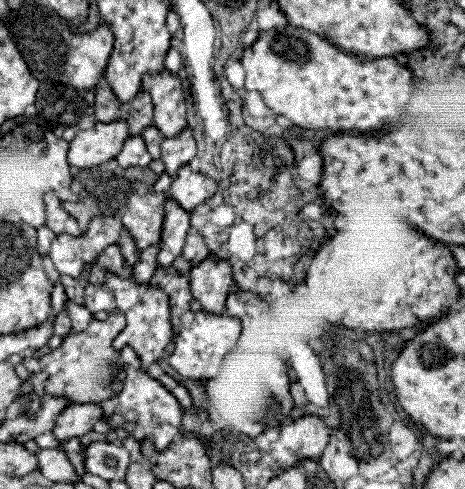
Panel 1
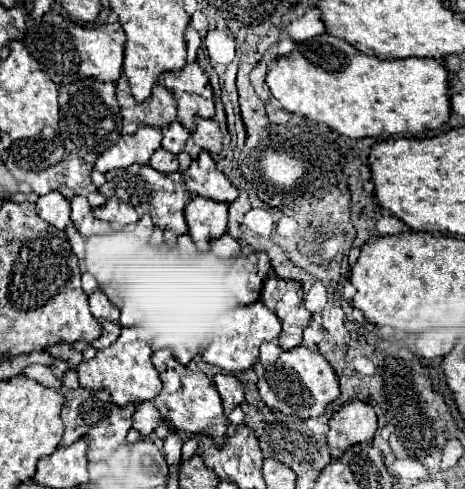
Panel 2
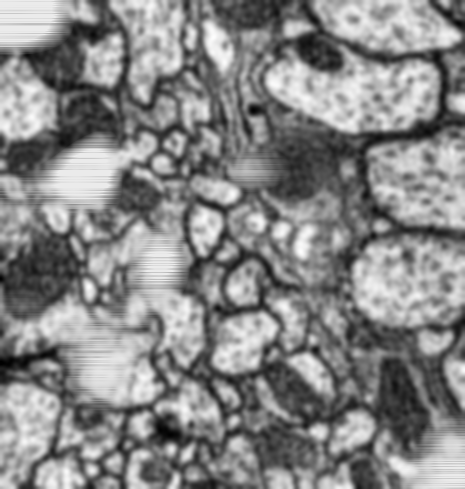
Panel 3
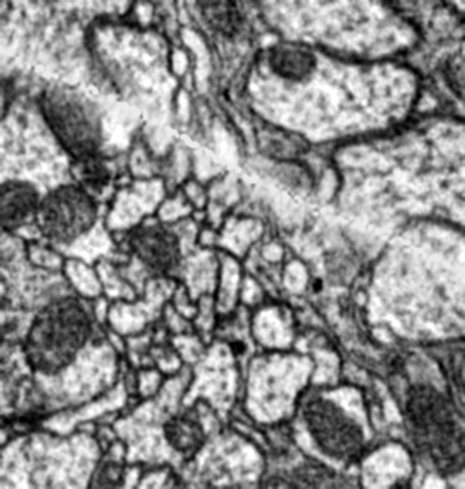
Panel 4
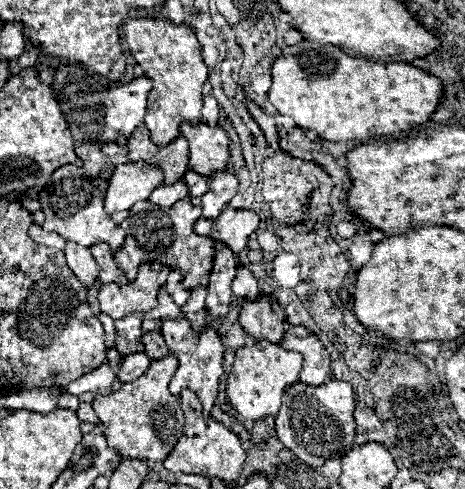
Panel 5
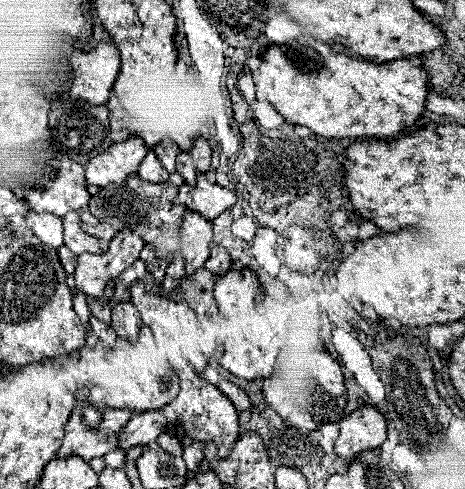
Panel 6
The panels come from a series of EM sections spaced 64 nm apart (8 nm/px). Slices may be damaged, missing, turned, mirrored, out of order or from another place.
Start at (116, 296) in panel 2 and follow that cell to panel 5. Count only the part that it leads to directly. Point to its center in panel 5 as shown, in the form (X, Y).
(128, 333)

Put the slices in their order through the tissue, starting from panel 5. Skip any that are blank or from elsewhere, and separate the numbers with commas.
5, 4, 1, 6, 3, 2

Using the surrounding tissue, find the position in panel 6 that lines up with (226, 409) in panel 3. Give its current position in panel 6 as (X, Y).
(237, 405)

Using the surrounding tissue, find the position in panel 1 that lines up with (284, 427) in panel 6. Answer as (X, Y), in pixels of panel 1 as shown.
(226, 422)

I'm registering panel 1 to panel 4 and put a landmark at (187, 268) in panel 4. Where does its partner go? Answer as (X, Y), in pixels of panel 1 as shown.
(134, 219)

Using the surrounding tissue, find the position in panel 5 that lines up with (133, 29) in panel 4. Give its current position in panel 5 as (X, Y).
(164, 18)

